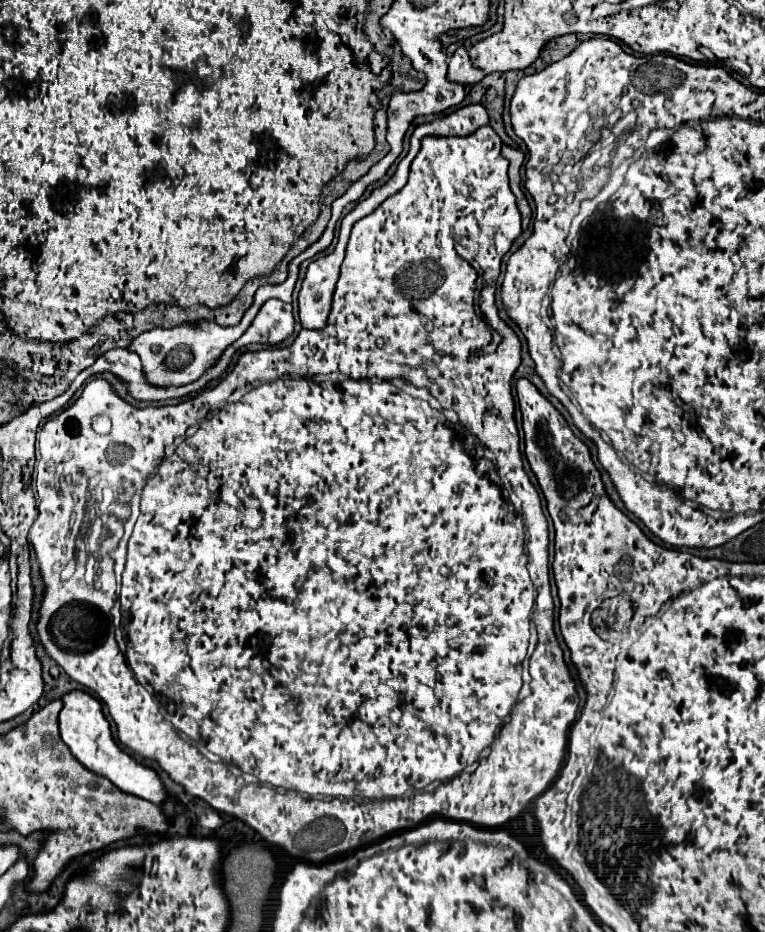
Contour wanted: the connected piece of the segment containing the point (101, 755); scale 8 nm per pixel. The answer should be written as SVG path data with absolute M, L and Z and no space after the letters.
M72 690L62 696L62 704L64 706L62 706L60 718L58 718L60 736L62 736L64 744L70 748L72 756L82 766L86 766L90 772L94 772L98 776L108 778L122 792L134 794L134 796L150 800L154 804L160 804L166 798L166 790L164 790L158 774L146 766L140 766L134 758L130 758L126 752L122 752L118 748L118 744L112 738L110 724L108 724L106 716L102 714L102 704L94 696L90 696L84 690Z

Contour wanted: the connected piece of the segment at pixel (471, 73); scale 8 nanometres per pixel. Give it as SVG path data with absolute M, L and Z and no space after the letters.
M460 46L448 60L448 78L462 82L462 84L476 84L484 78L484 72L480 72L478 68L472 68L468 50L464 46Z

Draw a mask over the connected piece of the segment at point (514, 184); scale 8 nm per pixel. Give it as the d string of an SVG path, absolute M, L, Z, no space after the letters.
M504 146L502 154L510 160L510 170L508 170L510 188L512 188L514 196L516 196L516 204L518 204L518 208L522 212L522 224L524 224L524 228L528 228L530 218L532 218L532 210L530 210L530 204L528 204L526 194L522 190L522 182L520 182L520 166L524 162L524 152L518 150L518 148L512 148L512 146Z

